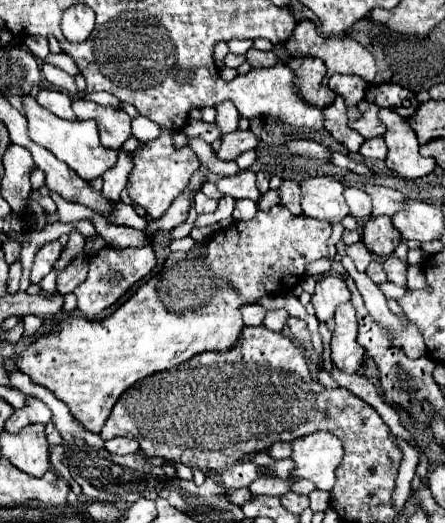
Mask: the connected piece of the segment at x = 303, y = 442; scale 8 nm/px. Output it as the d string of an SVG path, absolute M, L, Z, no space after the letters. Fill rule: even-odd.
M328 431L300 437L292 441L290 459L294 461L294 469L290 475L310 479L316 489L330 491L334 487L334 471L340 465L342 455L340 439Z

